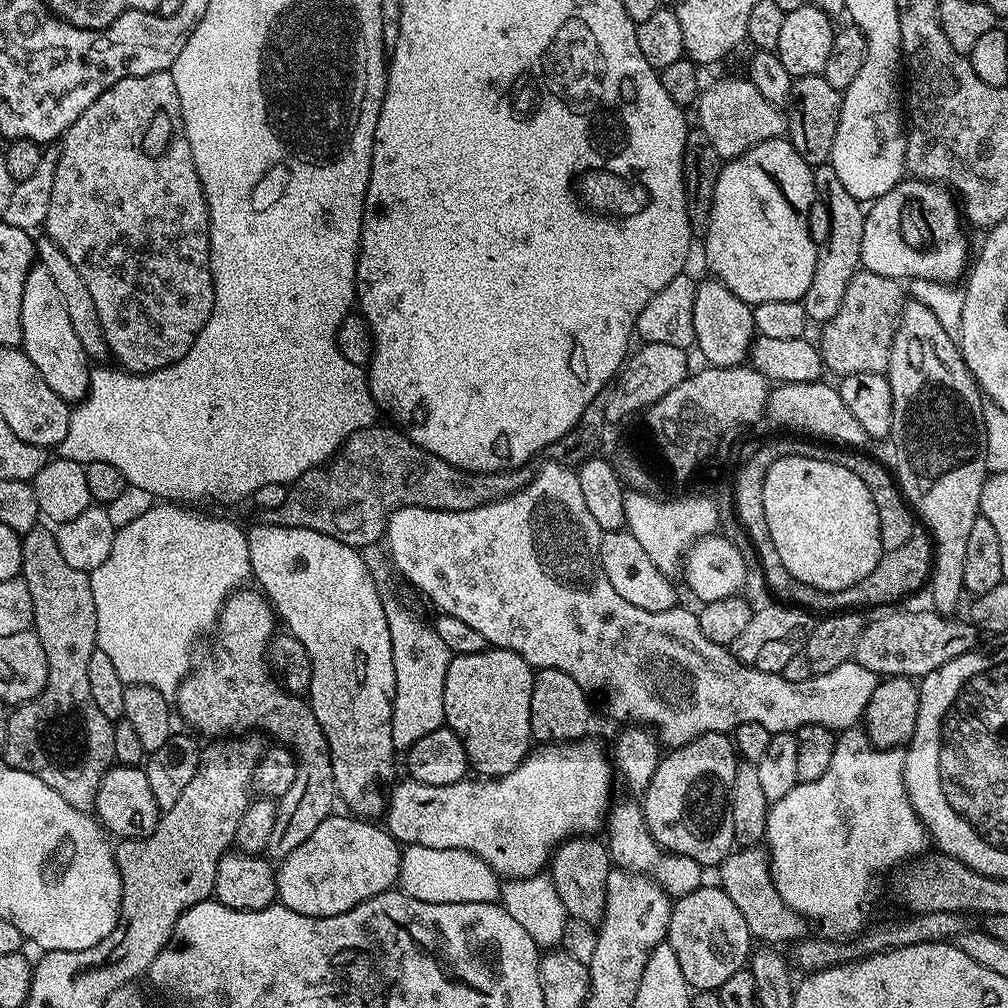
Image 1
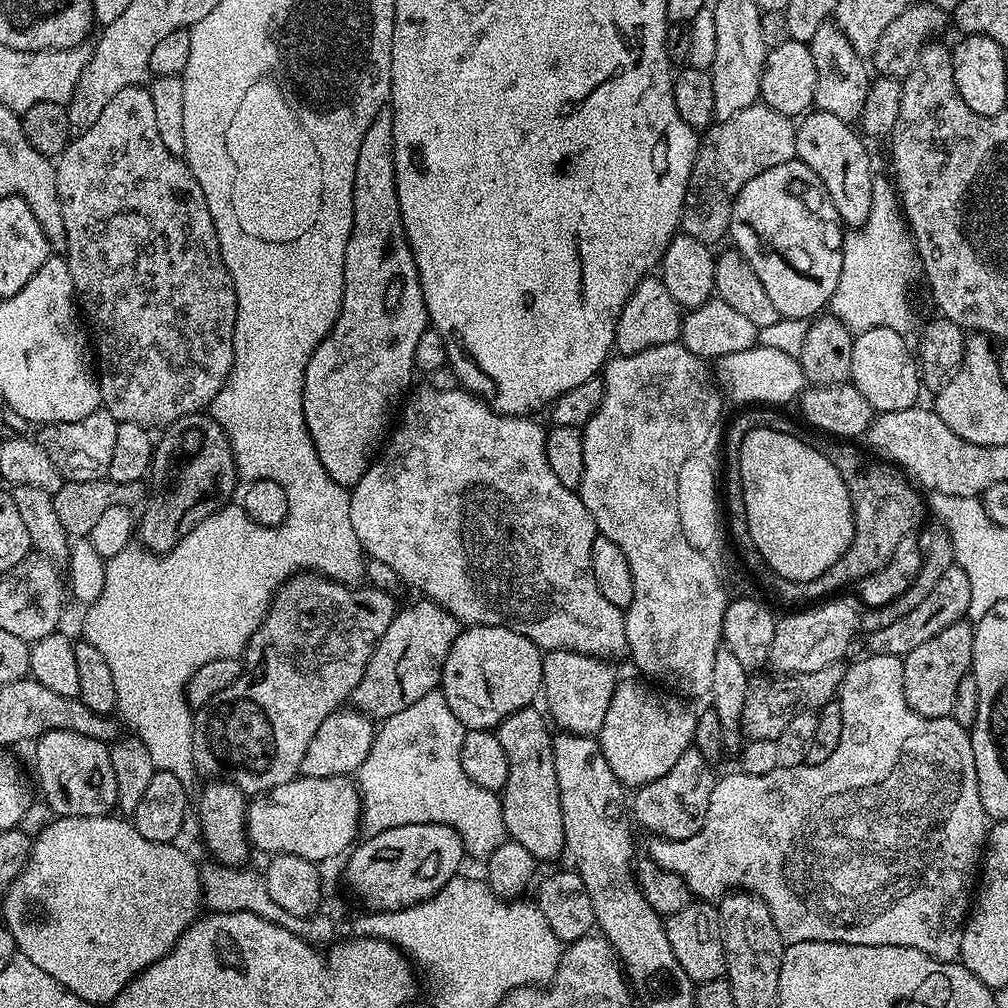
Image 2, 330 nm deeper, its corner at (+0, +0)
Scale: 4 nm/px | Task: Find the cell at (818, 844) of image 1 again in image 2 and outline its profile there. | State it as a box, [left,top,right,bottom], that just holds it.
[647,654,990,961]

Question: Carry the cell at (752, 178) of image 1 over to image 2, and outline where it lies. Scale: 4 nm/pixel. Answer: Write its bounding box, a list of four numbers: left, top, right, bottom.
[728,159,845,320]

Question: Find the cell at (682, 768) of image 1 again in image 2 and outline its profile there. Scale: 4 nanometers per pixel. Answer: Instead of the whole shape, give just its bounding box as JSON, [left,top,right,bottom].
[630,746,718,840]

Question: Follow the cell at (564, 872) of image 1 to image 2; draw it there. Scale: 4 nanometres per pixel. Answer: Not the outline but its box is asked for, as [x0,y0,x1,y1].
[494,706,565,862]

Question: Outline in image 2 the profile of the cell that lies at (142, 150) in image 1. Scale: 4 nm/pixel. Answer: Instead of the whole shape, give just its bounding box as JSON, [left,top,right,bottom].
[55,84,236,430]

